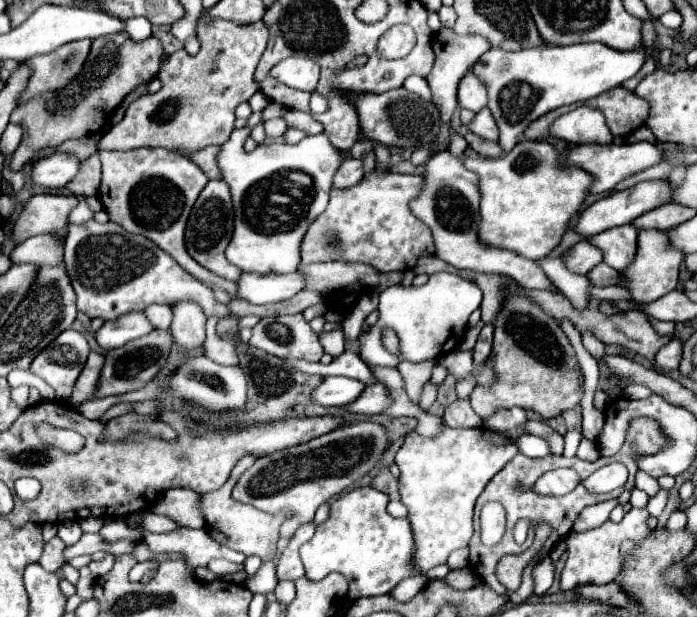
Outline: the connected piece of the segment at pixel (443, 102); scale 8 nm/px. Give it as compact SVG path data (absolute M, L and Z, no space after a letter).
M442 28L438 34L434 34L432 38L432 50L436 54L436 62L432 72L426 76L430 88L432 88L432 98L440 108L442 114L442 122L448 124L452 118L452 112L456 108L456 92L458 92L458 82L460 78L472 68L472 64L486 52L490 50L490 42L486 42L486 38L470 34L470 36L458 36L454 30L450 28Z

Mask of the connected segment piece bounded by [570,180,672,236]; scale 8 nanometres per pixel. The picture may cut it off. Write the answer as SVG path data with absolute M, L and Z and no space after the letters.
M648 180L648 182L640 182L628 190L622 192L614 192L598 202L594 202L592 206L588 206L582 214L578 214L572 224L570 230L576 230L584 236L594 236L604 232L606 228L614 228L614 226L622 226L622 224L630 224L634 218L638 218L640 214L646 214L646 210L654 210L666 202L672 200L672 182L670 180Z

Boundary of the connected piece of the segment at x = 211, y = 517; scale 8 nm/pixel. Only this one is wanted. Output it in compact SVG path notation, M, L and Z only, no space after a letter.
M244 456L232 470L230 480L216 492L208 492L201 495L200 508L202 510L208 534L222 546L228 546L232 550L244 552L246 556L260 556L262 560L272 560L276 556L276 542L278 542L278 530L282 522L290 516L288 510L282 514L266 514L254 506L244 506L240 502L234 502L230 492L244 470L248 470L256 462L254 456Z

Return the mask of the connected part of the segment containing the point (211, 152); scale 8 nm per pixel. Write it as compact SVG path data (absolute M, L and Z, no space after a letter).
M206 146L202 150L196 150L194 154L190 154L188 158L202 168L202 172L208 176L208 178L216 178L220 180L220 170L216 166L216 154L218 154L220 146Z

